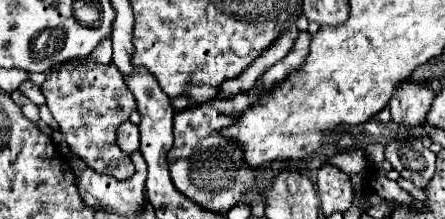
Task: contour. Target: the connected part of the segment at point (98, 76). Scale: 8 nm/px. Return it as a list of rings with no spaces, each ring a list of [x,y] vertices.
[[[91,60],[63,62],[47,74],[41,84],[41,92],[47,98],[47,106],[71,152],[81,156],[89,168],[117,180],[127,180],[133,176],[135,166],[131,158],[119,150],[115,132],[119,124],[123,124],[135,110],[135,98],[127,92],[127,84],[123,84],[123,76],[119,76],[115,64],[97,64]]]

